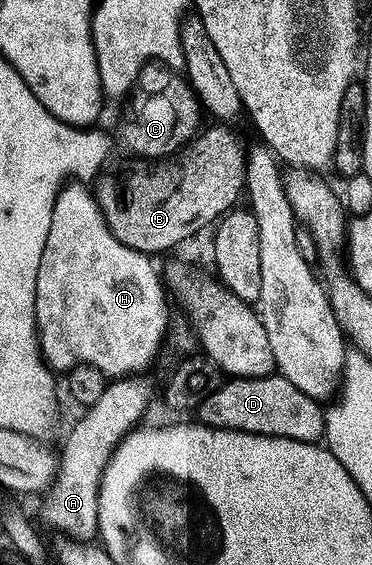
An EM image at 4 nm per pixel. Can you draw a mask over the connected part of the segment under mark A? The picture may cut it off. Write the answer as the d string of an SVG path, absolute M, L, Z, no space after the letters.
M119 376L108 381L101 400L80 413L83 415L79 423L68 432L63 442L63 454L58 455L55 479L41 499L44 520L68 539L85 542L99 533L97 500L103 469L120 440L144 421L143 413L151 402L151 382L143 377L147 376Z

